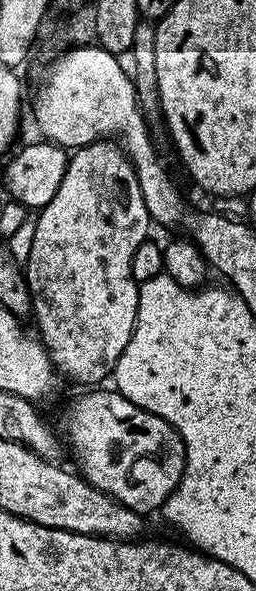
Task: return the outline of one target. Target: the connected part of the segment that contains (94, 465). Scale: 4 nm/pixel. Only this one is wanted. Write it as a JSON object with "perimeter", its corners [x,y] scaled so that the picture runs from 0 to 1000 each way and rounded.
{"perimeter":[[[355,658],[344,668],[293,675],[246,702],[246,729],[258,755],[293,768],[309,782],[305,795],[324,809],[414,838],[434,838],[473,854],[520,861],[539,871],[586,873],[590,858],[633,860],[641,848],[668,839],[676,827],[715,805],[723,794],[723,760],[707,739],[641,709],[520,685],[484,668],[445,658]]]}

